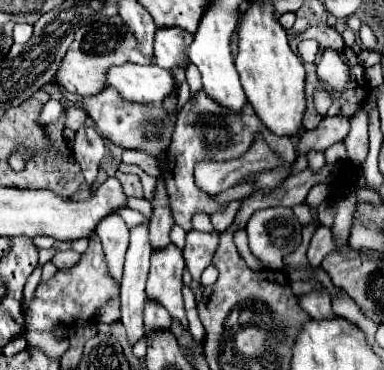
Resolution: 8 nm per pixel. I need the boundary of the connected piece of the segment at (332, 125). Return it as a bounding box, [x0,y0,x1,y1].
[296,115,350,155]

